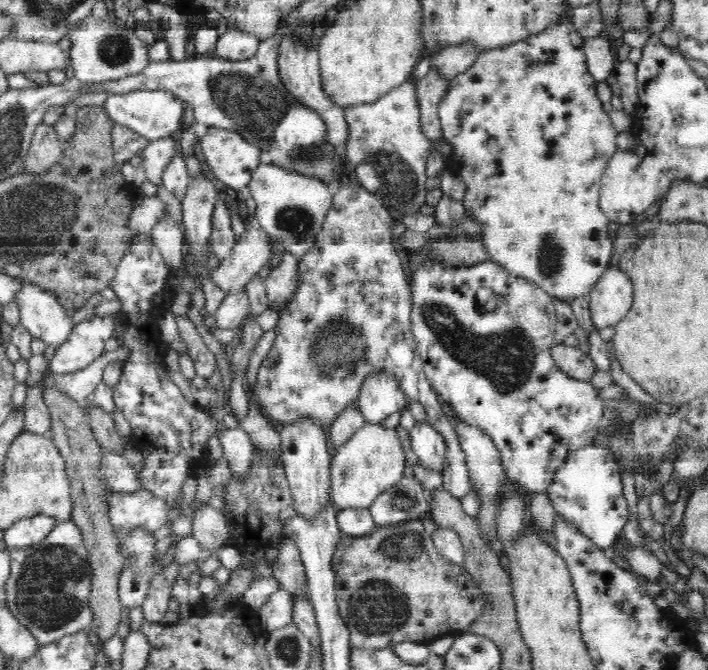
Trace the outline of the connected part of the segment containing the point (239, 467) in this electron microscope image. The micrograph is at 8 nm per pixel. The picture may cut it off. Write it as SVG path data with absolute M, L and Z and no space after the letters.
M238 426L220 430L220 443L224 456L232 473L244 478L244 470L248 470L248 462L252 462L253 446L246 431Z

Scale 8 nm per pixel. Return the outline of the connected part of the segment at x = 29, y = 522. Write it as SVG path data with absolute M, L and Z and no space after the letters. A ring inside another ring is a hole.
M44 514L21 518L4 531L3 541L9 549L38 545L48 536L57 522L56 517Z

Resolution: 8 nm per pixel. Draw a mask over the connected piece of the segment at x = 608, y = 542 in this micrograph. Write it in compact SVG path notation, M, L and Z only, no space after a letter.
M606 446L576 449L555 472L546 494L556 514L601 549L612 546L623 534L622 528L628 522L628 504L622 493L618 463L612 459L612 453Z

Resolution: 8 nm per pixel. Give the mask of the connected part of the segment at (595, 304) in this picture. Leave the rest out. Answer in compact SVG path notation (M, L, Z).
M610 265L588 294L592 325L600 329L622 320L633 303L629 273Z

